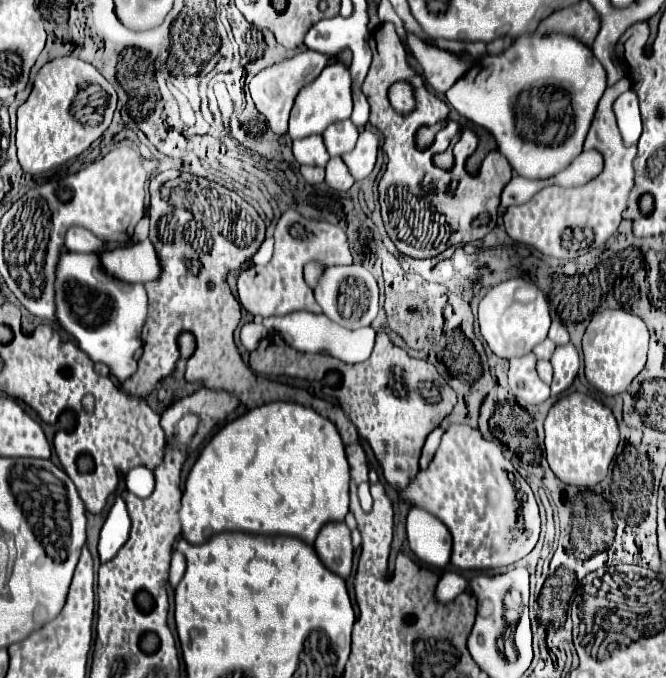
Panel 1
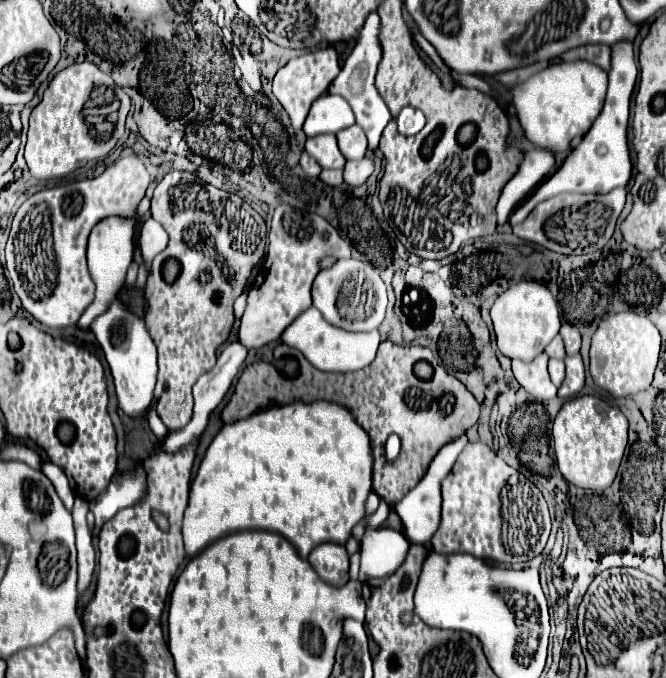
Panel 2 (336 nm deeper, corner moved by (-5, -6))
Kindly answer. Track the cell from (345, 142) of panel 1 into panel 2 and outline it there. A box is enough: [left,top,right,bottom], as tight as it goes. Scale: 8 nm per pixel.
[336,125,366,159]

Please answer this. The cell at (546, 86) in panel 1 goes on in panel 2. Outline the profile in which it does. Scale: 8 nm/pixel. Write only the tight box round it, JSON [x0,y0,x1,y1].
[510,61,608,153]

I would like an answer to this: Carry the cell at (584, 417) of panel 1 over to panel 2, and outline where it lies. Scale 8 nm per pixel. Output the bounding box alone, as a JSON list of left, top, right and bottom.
[552,395,628,493]

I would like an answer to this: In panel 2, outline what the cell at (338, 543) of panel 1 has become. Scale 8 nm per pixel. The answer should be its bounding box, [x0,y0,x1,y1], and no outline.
[308,543,348,587]

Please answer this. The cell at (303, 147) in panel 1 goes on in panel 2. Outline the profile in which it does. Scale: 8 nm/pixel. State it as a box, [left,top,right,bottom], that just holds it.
[306,135,346,169]

